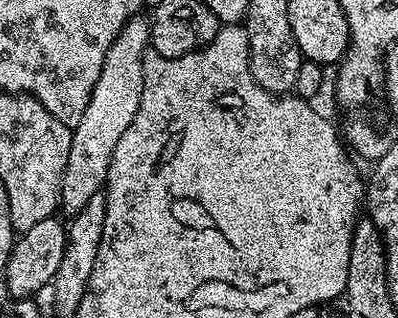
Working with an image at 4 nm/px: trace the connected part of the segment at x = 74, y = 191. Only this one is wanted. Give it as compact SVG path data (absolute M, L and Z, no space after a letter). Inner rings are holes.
M141 18L129 19L127 25L123 25L119 37L115 37L111 49L107 49L99 81L95 81L95 89L91 89L91 101L87 101L87 109L83 109L79 125L71 129L71 149L67 153L67 165L61 178L59 211L62 216L78 215L91 197L102 192L105 178L111 169L115 145L119 145L119 137L123 137L123 132L127 130L127 125L131 125L139 109L143 93L143 61L150 46L149 19Z

